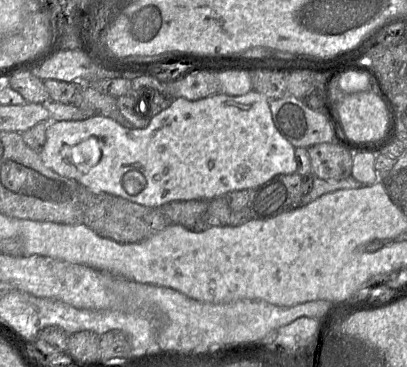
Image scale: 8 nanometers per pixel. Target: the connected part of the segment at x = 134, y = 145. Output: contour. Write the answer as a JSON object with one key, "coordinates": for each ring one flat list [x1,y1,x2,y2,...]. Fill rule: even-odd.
{"coordinates":[[253,89,238,96,217,93,198,100,174,98,169,107,153,116,145,128,126,128,106,116,91,116,76,121,51,121,46,131,46,143,40,152,40,158,47,168,63,177,77,181,95,193,108,193,151,208,162,207,171,201,213,200,231,191,258,188,277,175,297,173,295,147,275,127,269,99]]}

